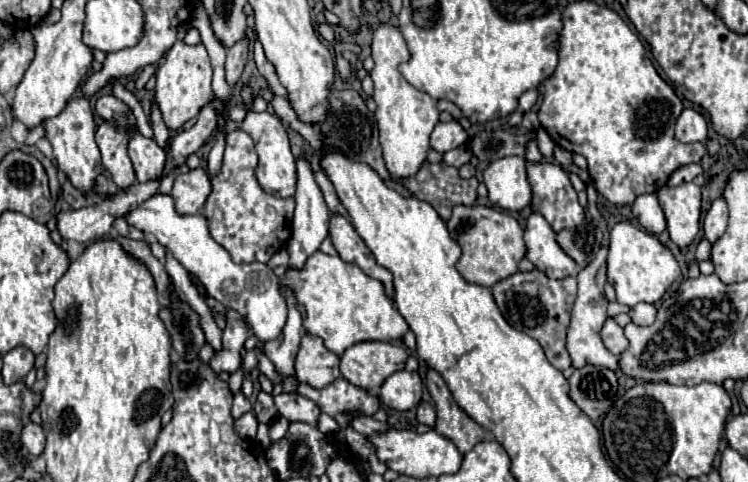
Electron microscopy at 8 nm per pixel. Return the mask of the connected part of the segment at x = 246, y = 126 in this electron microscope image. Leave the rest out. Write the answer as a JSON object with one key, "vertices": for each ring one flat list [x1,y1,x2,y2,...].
{"vertices":[[248,112,242,122,228,122,228,130,242,130,252,136,256,144,256,154,260,158,258,168,256,168,256,178,260,186,278,198,290,198,296,192,296,160,290,152,290,142,286,128,282,126,280,118,270,112]]}

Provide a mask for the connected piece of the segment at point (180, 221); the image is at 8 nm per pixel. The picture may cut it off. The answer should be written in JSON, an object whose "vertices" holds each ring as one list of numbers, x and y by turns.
{"vertices":[[156,194,136,210,132,210,126,216,126,222,142,230,144,234,154,236,166,250,170,250,190,274,200,278,214,300,222,302,226,308,240,312,260,342,274,340,282,332,282,326,286,322,286,298,274,270,260,262,234,264,230,254,212,240,204,214,180,216,174,210,172,196]]}

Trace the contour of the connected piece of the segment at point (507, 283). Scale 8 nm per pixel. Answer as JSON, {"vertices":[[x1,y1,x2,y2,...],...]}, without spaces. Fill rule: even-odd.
{"vertices":[[534,268,530,272,516,272,510,278,496,282,492,286,492,294,506,322,512,328,538,340,546,352,548,362,554,368,566,370,570,366,570,356,566,352,564,342,566,342,566,330,570,322,570,310,576,300,576,278,564,278,562,282,550,280,546,278,546,274]]}

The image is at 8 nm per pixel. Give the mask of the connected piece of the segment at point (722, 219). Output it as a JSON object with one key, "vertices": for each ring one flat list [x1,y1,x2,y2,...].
{"vertices":[[720,196,712,202,712,208,708,210,706,218,704,218,704,236,710,240,710,242,716,242,724,230,726,230,726,222,728,222,728,206,726,206,726,200]]}

